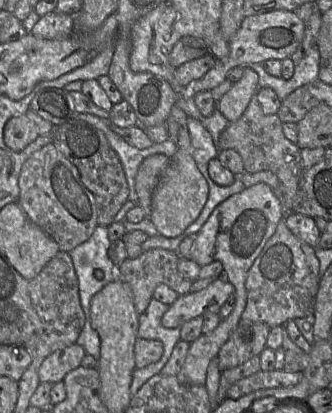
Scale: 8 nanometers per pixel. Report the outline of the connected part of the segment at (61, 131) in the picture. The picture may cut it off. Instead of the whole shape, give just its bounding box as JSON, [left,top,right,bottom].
[53,118,129,226]

